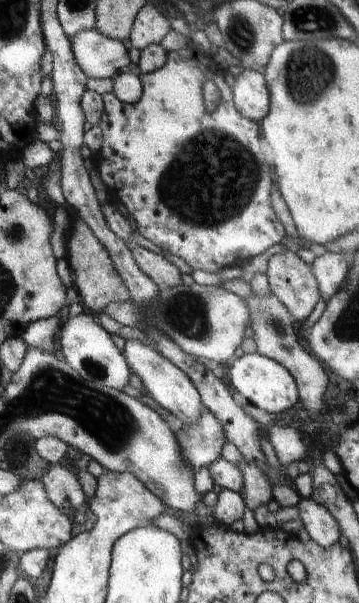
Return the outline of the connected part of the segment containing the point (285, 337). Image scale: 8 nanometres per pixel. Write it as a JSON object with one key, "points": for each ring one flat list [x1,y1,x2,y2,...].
{"points":[[253,293,251,297,245,299,245,302,251,311,253,339,258,349,257,353,263,354,286,367,292,378,298,383,300,402,302,402,304,409,306,411,318,411,322,407,322,397,324,397,328,381,326,381,326,373,324,373,322,365,318,363,318,359,314,359,308,351,304,351,300,347,296,333,294,333,294,327,292,327,294,315,273,294,262,297]]}

